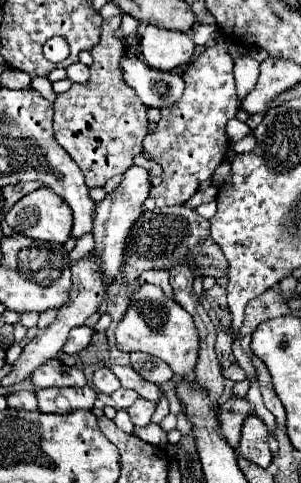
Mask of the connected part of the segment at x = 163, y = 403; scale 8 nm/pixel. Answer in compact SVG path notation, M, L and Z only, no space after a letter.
M160 390L160 400L158 400L158 408L156 408L156 412L154 412L154 418L152 418L152 422L160 422L166 414L169 414L169 401L164 394L164 390Z

